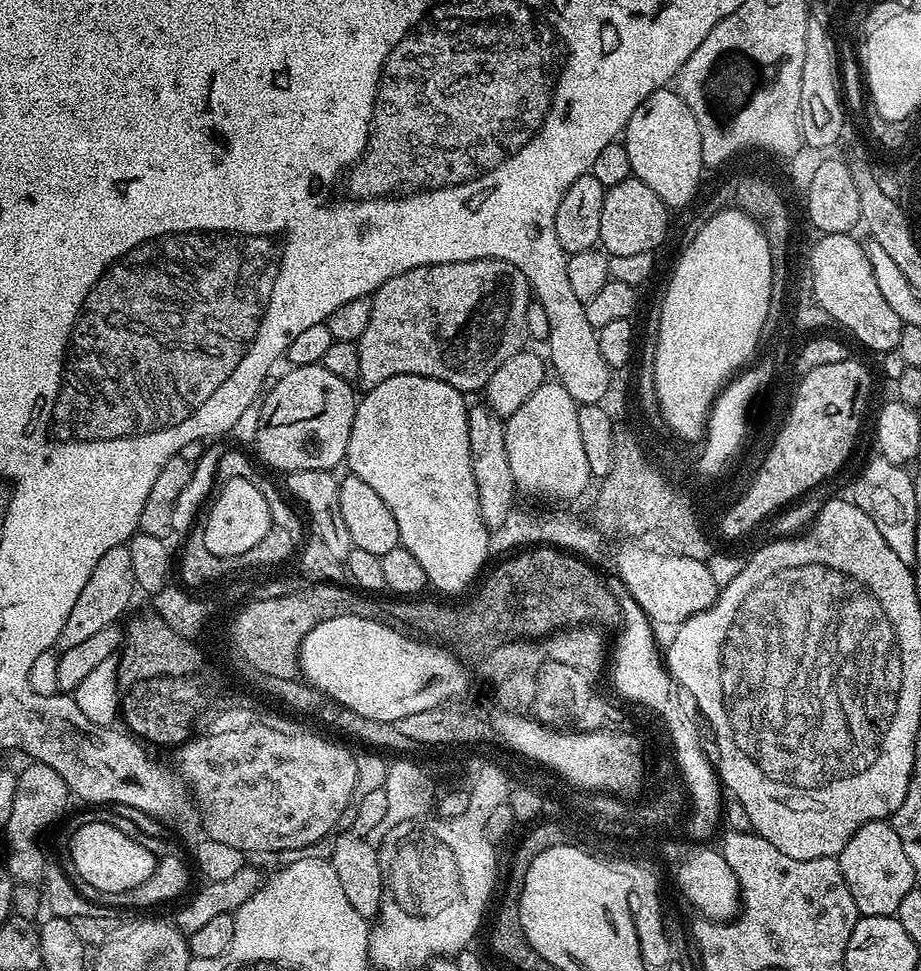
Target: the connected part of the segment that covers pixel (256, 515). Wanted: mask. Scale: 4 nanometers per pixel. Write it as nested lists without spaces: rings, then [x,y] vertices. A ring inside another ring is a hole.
[[[233,478],[220,486],[207,512],[208,517],[202,520],[202,527],[206,547],[210,554],[214,555],[244,554],[257,546],[273,526],[270,506],[266,498],[262,498],[260,491],[251,482],[246,482],[246,478]]]

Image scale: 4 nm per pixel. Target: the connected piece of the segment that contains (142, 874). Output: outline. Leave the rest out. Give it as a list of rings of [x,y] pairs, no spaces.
[[[90,822],[89,825],[82,826],[72,836],[68,852],[72,859],[71,871],[102,892],[121,892],[142,886],[142,882],[154,874],[158,859],[134,838],[128,838],[106,822]]]

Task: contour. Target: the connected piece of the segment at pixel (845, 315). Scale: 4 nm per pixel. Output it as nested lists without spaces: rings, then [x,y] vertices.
[[[847,232],[819,237],[820,241],[808,256],[808,268],[812,271],[812,296],[829,317],[848,324],[852,332],[859,332],[861,345],[883,354],[895,349],[902,325],[898,314],[890,310],[886,298],[882,298],[882,290],[878,290],[865,245],[859,244],[854,237]]]

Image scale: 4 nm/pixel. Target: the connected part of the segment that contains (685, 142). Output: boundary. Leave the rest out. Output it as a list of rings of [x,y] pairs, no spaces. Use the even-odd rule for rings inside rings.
[[[671,87],[659,88],[654,94],[630,114],[630,122],[622,133],[622,143],[626,154],[630,154],[632,176],[646,182],[658,198],[669,209],[684,208],[702,188],[696,178],[700,172],[700,131],[690,106]]]

